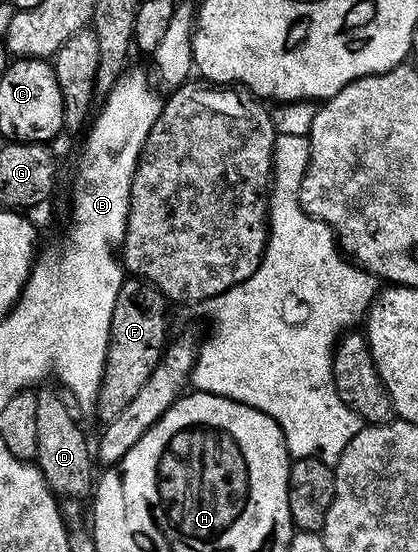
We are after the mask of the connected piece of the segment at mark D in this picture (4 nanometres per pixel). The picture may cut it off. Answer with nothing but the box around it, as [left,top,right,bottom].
[35,383,94,500]

